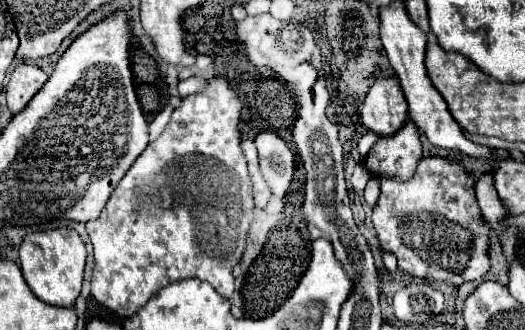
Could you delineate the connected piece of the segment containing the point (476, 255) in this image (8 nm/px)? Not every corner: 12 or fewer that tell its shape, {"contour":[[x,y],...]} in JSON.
{"contour":[[460,164],[380,176],[372,222],[416,278],[490,268],[488,228]]}

